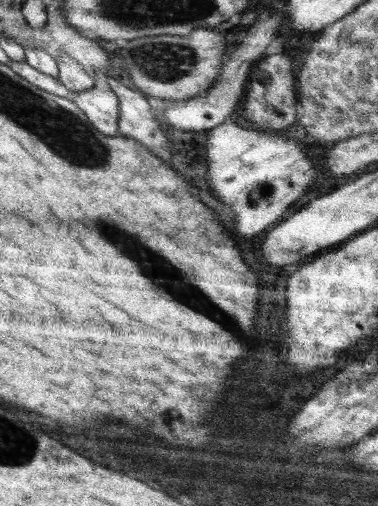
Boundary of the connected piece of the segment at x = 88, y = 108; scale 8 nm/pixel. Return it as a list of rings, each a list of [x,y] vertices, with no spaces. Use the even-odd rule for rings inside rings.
[[[97,85],[84,91],[71,91],[71,100],[84,112],[88,120],[102,134],[117,134],[120,112],[119,100],[110,88]]]

